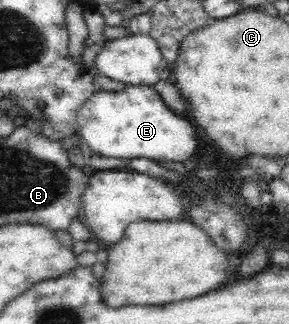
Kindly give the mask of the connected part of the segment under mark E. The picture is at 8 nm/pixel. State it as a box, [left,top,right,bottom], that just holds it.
[77,85,198,164]

